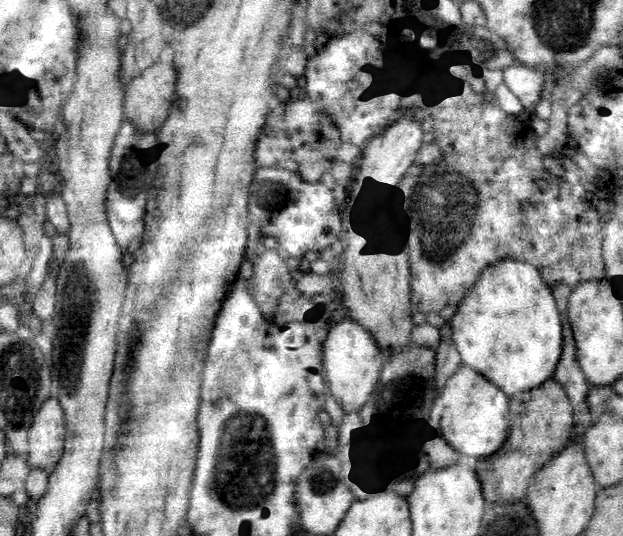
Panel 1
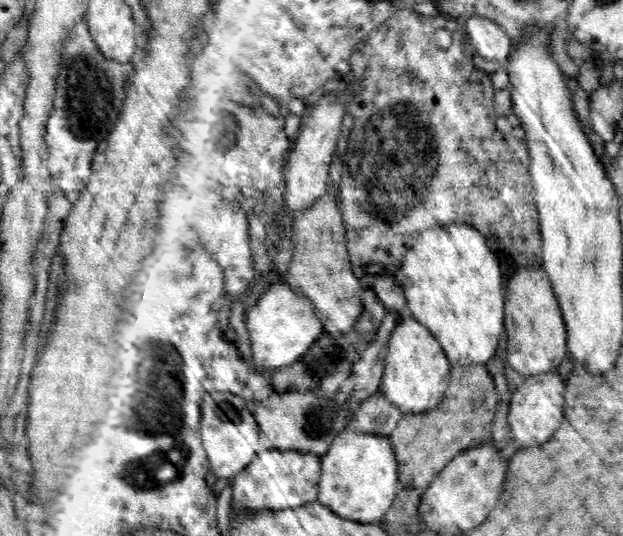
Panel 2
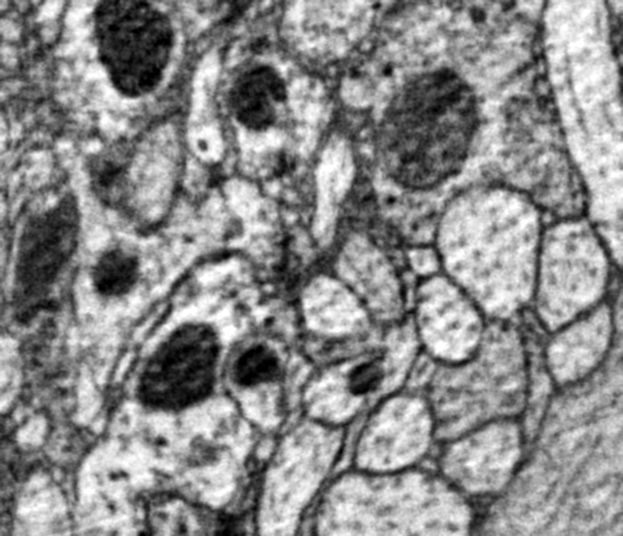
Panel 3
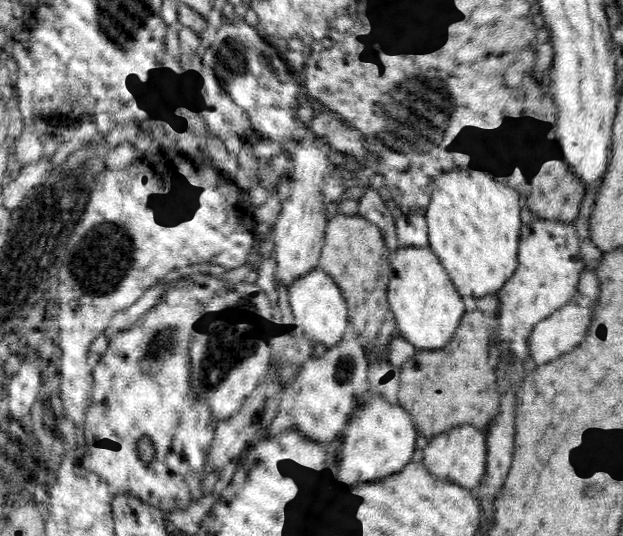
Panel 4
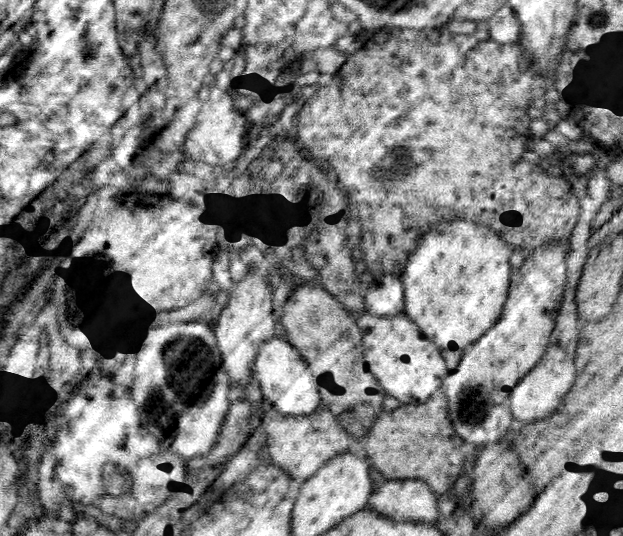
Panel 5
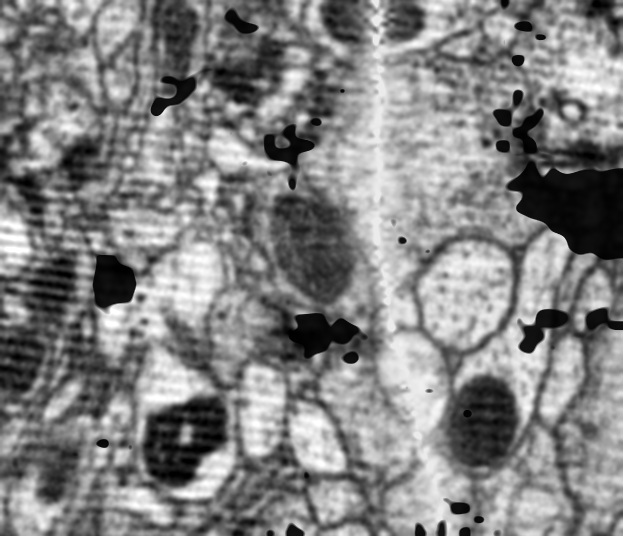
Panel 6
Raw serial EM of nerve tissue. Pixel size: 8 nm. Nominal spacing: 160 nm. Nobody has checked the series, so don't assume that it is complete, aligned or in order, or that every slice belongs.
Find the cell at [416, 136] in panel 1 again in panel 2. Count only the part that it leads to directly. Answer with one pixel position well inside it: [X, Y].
[306, 179]

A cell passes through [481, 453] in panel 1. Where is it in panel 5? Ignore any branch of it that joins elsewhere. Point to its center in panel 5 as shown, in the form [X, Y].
[410, 368]

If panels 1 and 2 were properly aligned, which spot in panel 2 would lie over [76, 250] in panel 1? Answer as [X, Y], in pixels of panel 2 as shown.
[13, 184]

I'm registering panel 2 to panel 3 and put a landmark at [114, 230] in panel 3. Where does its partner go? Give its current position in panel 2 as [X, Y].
[80, 264]

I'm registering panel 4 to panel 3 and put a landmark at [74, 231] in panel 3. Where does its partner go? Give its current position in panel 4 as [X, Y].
[61, 228]

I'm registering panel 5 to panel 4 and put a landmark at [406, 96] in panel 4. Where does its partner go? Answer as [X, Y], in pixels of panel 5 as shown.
[387, 144]

